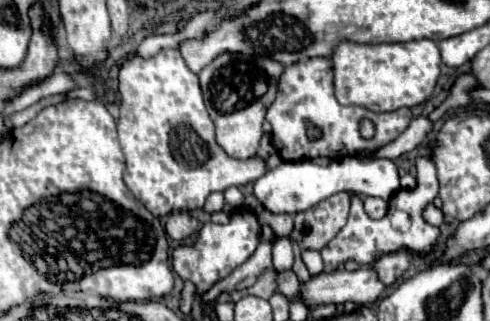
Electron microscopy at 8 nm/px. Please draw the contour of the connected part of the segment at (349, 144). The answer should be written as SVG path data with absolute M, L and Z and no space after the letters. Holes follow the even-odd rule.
M314 57L308 61L300 61L288 65L278 83L276 101L268 107L266 121L272 125L272 143L278 155L284 161L300 161L314 157L330 157L334 161L352 157L360 151L374 151L388 143L392 143L412 121L412 113L408 107L390 111L390 113L374 113L364 107L344 107L336 101L332 89L332 63L328 57ZM360 117L368 117L376 125L374 139L366 141L358 135ZM314 127L322 133L320 139L310 139L308 129Z

